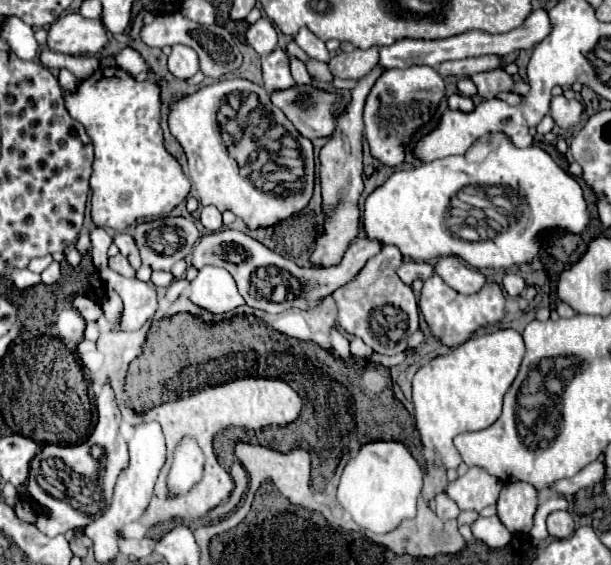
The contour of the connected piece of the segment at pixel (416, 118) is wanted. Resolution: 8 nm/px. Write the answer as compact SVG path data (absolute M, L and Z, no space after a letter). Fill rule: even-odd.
M412 65L408 69L388 69L374 83L364 107L364 135L370 143L372 155L382 163L394 167L404 161L402 145L410 135L422 127L434 113L438 101L444 97L444 79L434 67ZM404 107L406 111L392 111Z

